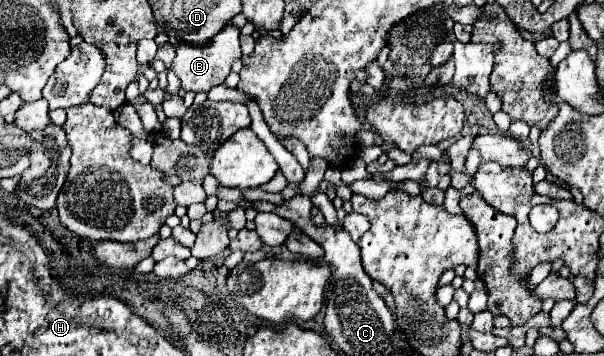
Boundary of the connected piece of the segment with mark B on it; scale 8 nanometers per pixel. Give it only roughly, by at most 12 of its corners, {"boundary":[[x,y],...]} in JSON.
{"boundary":[[227,23],[207,45],[179,43],[173,73],[185,91],[221,85],[241,57]]}

